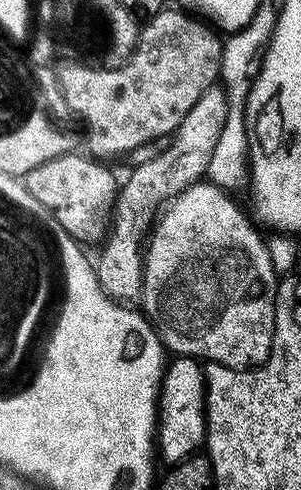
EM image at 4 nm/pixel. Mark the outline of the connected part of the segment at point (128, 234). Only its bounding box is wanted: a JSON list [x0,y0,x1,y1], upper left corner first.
[95,83,228,304]

